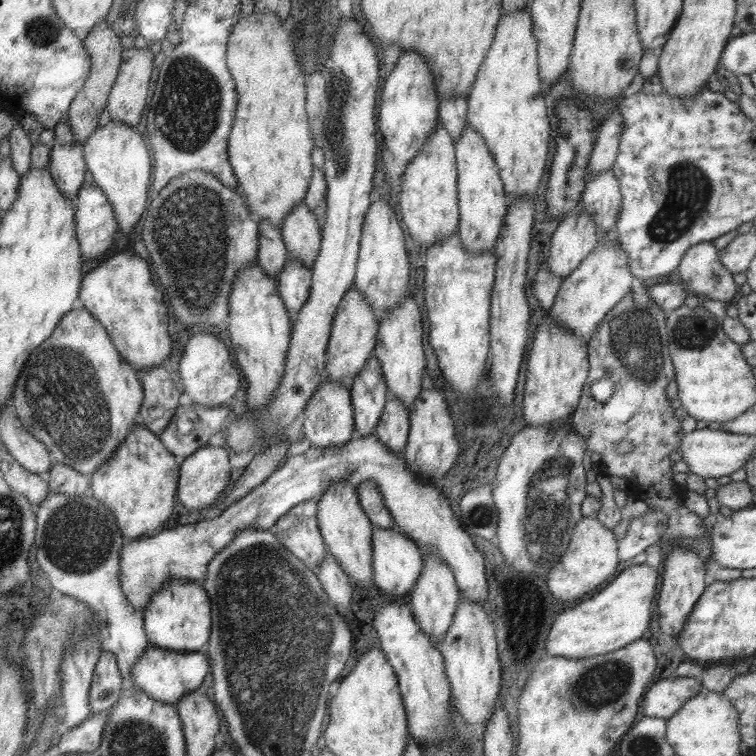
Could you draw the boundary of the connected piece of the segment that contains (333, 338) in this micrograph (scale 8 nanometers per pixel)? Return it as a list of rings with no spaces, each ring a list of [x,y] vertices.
[[[352,286],[347,290],[339,305],[332,321],[325,369],[328,379],[342,381],[350,388],[353,378],[368,362],[368,359],[375,354],[374,349],[378,345],[380,320],[374,314],[374,308],[370,306],[370,301],[367,301],[366,295],[360,292],[357,286]]]

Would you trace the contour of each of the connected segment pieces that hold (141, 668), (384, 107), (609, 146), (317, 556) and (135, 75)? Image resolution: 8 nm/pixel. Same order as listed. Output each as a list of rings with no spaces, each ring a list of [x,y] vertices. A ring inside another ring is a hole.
[[[150,644],[144,656],[138,660],[138,664],[132,667],[131,672],[133,672],[131,675],[136,687],[147,692],[152,698],[175,706],[179,698],[201,686],[204,676],[211,672],[211,663],[204,650],[184,653],[176,650],[162,650]]]
[[[419,52],[403,53],[396,67],[392,70],[388,80],[382,88],[380,98],[380,114],[378,114],[378,128],[383,138],[383,164],[386,178],[392,182],[392,194],[401,192],[401,182],[406,172],[406,166],[419,153],[419,148],[426,142],[429,134],[438,123],[442,123],[452,135],[454,142],[461,137],[463,128],[468,126],[468,102],[465,96],[438,100],[435,80],[430,68],[424,62],[424,55]]]
[[[618,109],[614,110],[613,114],[610,114],[609,118],[598,126],[596,144],[590,155],[590,161],[586,165],[585,180],[613,168],[624,127],[623,116]]]
[[[305,500],[282,516],[273,529],[276,539],[314,574],[320,570],[320,561],[330,555],[320,533],[317,514],[317,501]]]
[[[149,48],[123,50],[122,66],[107,104],[112,121],[138,126],[148,100],[154,59],[154,52]]]

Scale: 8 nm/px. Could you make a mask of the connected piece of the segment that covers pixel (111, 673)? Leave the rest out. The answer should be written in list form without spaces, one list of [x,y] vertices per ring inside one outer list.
[[[102,651],[89,690],[88,704],[91,714],[107,711],[114,706],[123,689],[123,676],[115,655]]]

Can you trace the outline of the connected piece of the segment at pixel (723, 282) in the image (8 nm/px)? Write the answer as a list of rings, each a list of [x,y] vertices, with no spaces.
[[[713,241],[691,246],[678,265],[684,285],[690,294],[707,296],[707,299],[730,303],[738,284],[720,262],[719,250]]]

